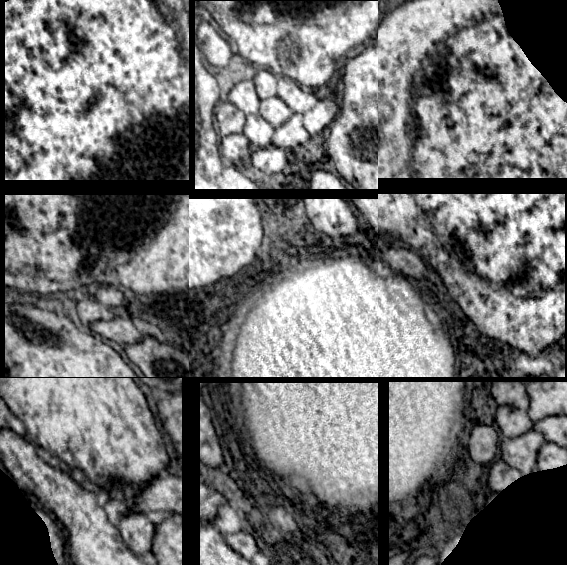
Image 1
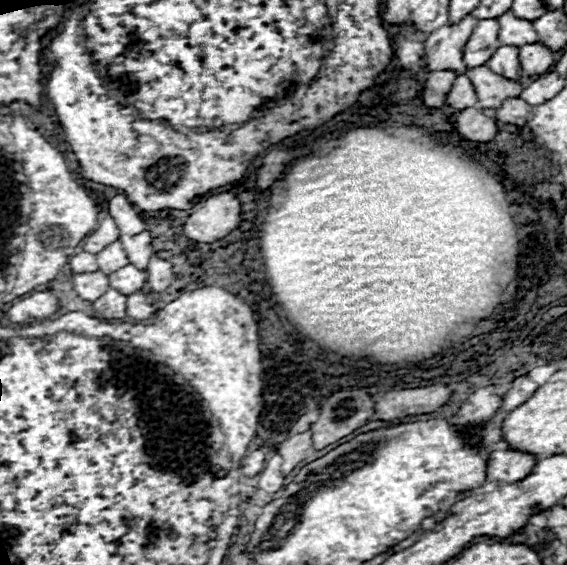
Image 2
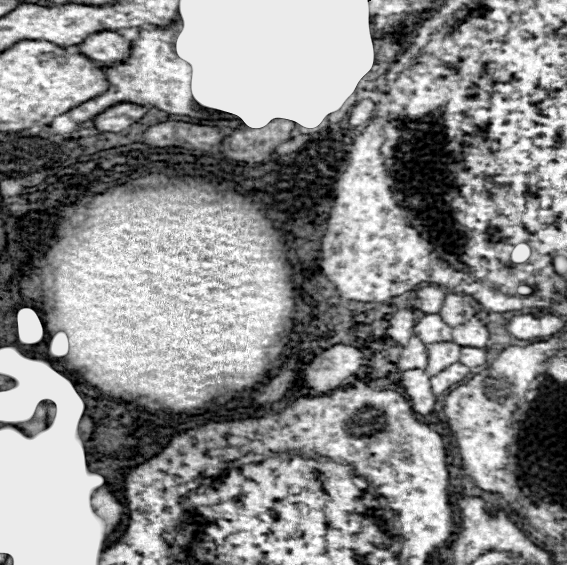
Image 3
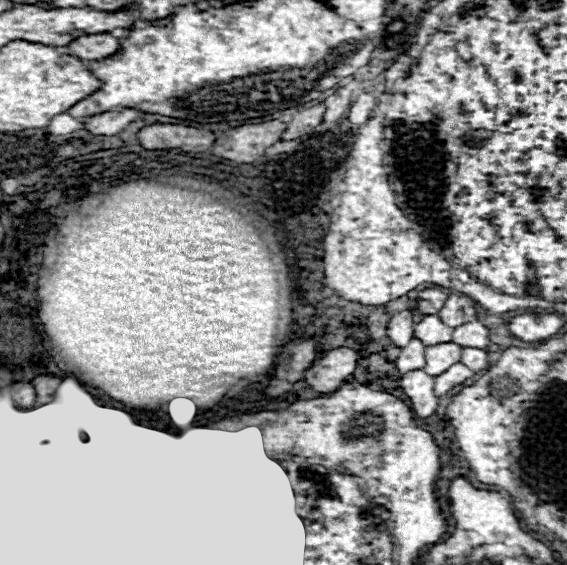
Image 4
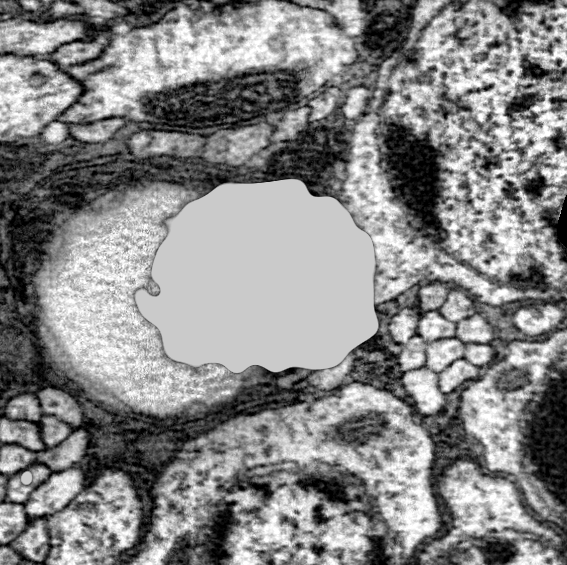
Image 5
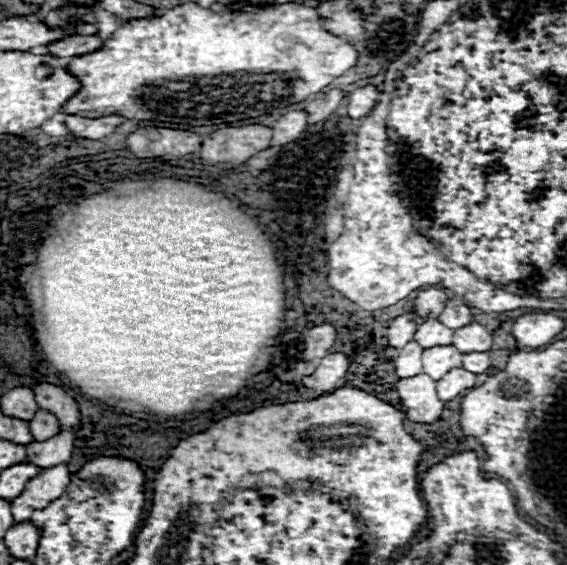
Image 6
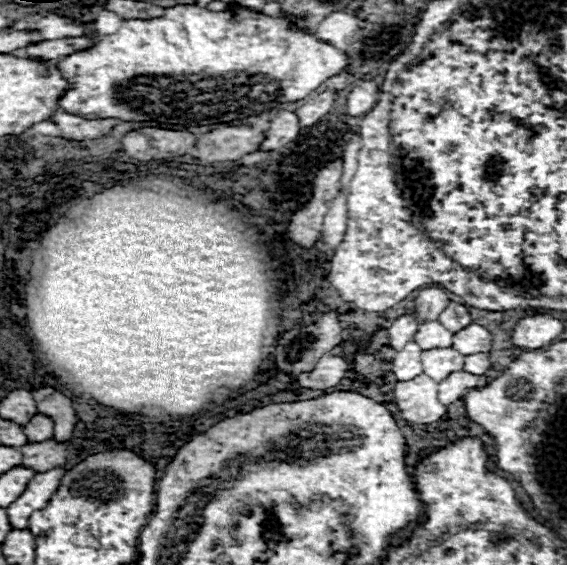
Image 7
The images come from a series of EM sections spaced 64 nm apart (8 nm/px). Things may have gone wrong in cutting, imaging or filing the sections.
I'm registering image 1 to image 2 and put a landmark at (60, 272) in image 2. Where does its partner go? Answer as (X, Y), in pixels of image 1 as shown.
(253, 62)

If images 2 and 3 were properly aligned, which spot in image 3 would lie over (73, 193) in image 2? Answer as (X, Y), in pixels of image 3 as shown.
(462, 425)

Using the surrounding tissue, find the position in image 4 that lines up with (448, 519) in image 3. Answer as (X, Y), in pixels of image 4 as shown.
(448, 519)

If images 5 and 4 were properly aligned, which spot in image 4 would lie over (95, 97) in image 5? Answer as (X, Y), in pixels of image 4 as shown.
(101, 91)

